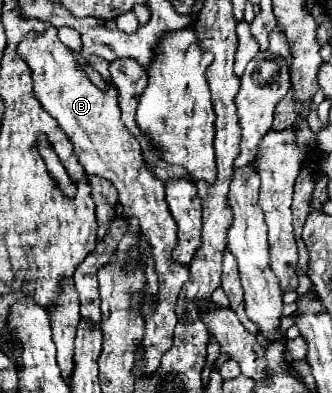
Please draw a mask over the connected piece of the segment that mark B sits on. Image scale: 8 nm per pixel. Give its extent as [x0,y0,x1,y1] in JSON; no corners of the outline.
[18,24,188,374]

